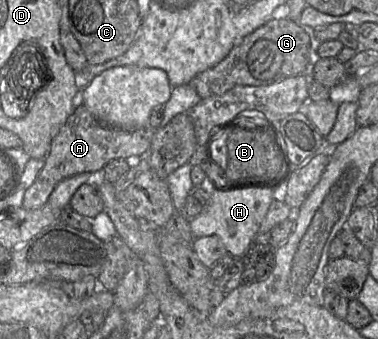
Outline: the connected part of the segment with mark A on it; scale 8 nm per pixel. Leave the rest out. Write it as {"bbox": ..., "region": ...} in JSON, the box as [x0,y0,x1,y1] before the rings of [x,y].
{"bbox":[23,105,154,210],"region":[[[84,105],[74,108],[53,138],[50,151],[44,157],[44,167],[33,184],[25,191],[23,208],[33,210],[42,207],[48,202],[49,196],[60,181],[80,173],[101,172],[113,159],[125,159],[132,166],[133,161],[146,155],[154,130],[150,127],[139,130],[109,127],[97,121]]]}

